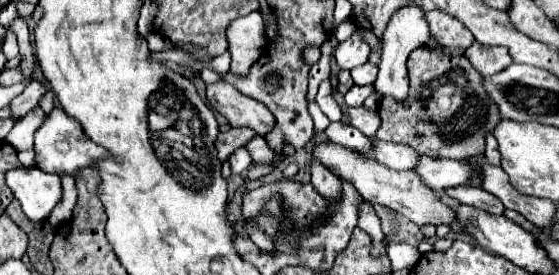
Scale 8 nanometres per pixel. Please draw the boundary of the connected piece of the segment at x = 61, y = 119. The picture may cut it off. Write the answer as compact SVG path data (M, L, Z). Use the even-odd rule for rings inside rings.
M53 109L45 117L45 123L35 133L35 151L37 151L37 167L47 173L73 173L81 167L91 165L91 161L95 161L95 159L109 157L105 147L93 143L83 133L81 123L73 117L69 117L63 109Z

